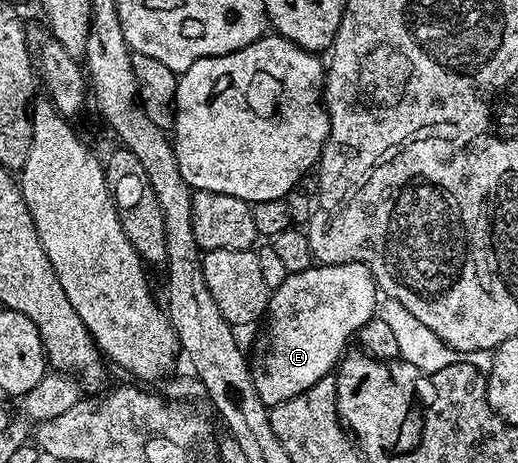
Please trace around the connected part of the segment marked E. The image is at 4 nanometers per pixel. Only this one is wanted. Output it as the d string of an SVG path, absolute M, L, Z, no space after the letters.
M347 262L346 264L336 264L334 266L314 264L309 270L304 270L301 274L289 274L277 290L271 291L268 299L268 313L266 315L268 327L264 330L264 343L261 344L260 351L254 356L251 355L250 358L252 383L258 392L258 396L264 402L265 407L271 408L282 404L286 400L290 400L294 396L298 396L302 392L314 388L314 384L318 384L318 380L329 377L337 369L341 359L345 357L346 351L349 349L349 347L347 348L348 341L351 338L353 341L357 337L358 331L377 313L378 301L376 302L376 298L378 299L378 287L376 281L372 278L372 269L360 262Z

